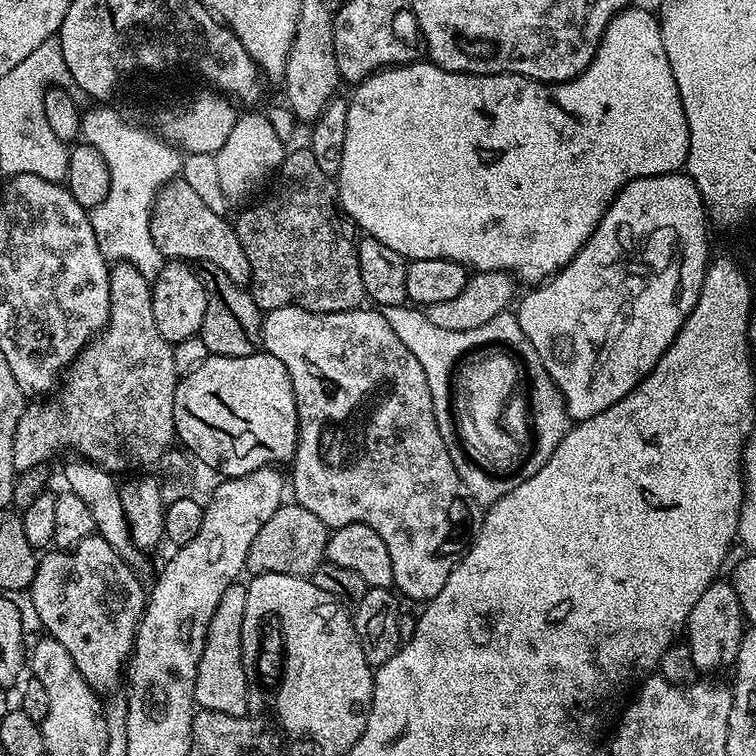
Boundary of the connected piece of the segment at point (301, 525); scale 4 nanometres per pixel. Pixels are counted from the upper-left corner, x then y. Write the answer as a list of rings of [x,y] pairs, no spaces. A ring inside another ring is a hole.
[[[295,502],[281,504],[274,514],[270,514],[270,522],[258,530],[254,542],[250,542],[250,554],[246,565],[249,573],[255,574],[290,574],[291,576],[311,577],[312,571],[325,563],[326,542],[330,535],[328,525],[310,514],[302,505]]]

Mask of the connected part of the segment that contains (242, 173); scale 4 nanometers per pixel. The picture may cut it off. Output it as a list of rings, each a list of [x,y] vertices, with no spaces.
[[[248,110],[245,114],[237,115],[234,122],[234,130],[230,130],[230,138],[226,138],[226,146],[218,150],[215,154],[218,162],[218,182],[222,184],[222,194],[226,194],[229,202],[244,200],[251,192],[256,192],[264,184],[264,179],[271,177],[279,169],[286,155],[284,140],[280,137],[280,132],[264,116],[259,116],[256,110]]]

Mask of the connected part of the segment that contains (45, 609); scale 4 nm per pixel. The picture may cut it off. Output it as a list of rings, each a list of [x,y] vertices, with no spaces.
[[[98,534],[82,538],[73,548],[67,550],[48,550],[37,559],[36,573],[32,579],[30,595],[32,608],[40,619],[43,631],[53,636],[70,654],[74,666],[78,666],[78,674],[86,678],[86,682],[97,694],[112,692],[121,687],[122,673],[132,655],[132,645],[136,642],[136,626],[146,603],[146,588],[140,585],[132,565],[126,563]]]

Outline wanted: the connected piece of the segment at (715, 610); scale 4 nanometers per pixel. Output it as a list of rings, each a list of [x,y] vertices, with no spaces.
[[[724,578],[713,580],[710,586],[706,586],[702,598],[698,598],[694,610],[690,610],[686,629],[686,643],[694,654],[697,673],[712,674],[708,672],[722,667],[723,664],[731,665],[742,646],[745,631],[744,611],[738,602],[738,596],[734,594],[734,586]]]

